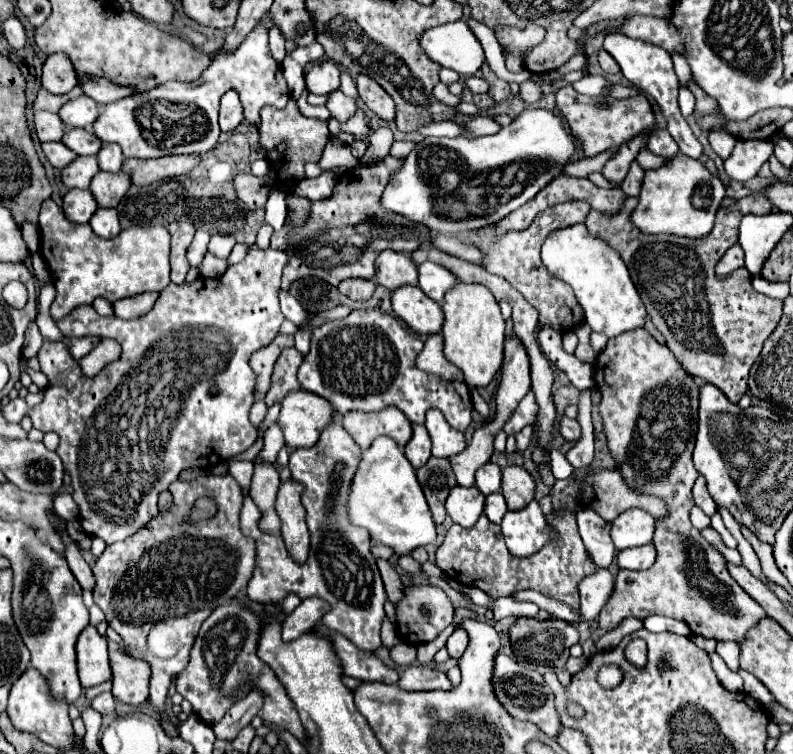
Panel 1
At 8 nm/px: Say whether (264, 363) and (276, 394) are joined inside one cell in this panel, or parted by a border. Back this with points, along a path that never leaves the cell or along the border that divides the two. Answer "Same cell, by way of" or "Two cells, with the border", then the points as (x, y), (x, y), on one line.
Two cells, with the border (263, 398), (269, 392), (271, 386), (271, 377), (274, 372), (276, 360), (279, 360), (280, 354), (285, 349), (294, 347)

